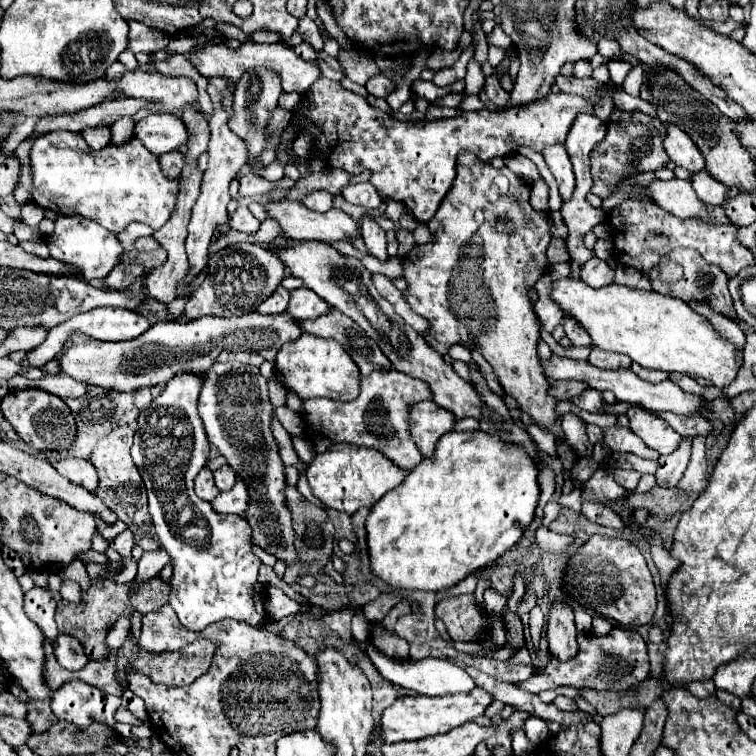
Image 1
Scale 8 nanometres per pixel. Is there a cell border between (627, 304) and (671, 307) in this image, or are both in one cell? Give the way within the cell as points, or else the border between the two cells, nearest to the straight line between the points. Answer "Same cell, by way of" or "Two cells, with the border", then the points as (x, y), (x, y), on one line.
Same cell, by way of (649, 310)

